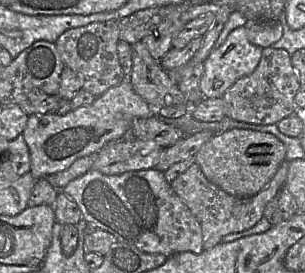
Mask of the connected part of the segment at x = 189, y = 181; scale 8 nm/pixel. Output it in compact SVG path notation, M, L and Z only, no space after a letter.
M285 160L264 189L254 196L245 198L232 196L209 182L196 163L192 164L170 183L174 193L199 221L204 250L211 249L221 243L224 236L242 232L259 222L263 217L263 211L267 203L277 194L279 189L284 187L288 164L289 162Z

